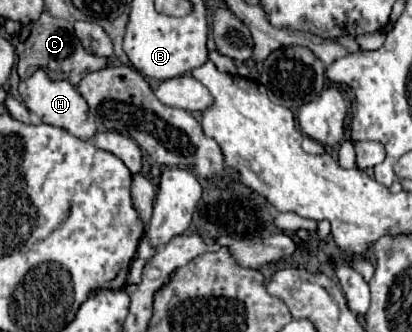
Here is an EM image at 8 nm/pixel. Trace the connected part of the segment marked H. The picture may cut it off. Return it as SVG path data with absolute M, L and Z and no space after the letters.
M37 69L29 79L19 83L19 93L21 93L21 99L27 105L27 109L37 113L43 123L67 129L71 135L75 135L79 139L91 139L97 133L95 119L93 119L85 99L77 91L77 87L71 85L69 81L65 81L65 79L55 81L45 73L45 69Z

